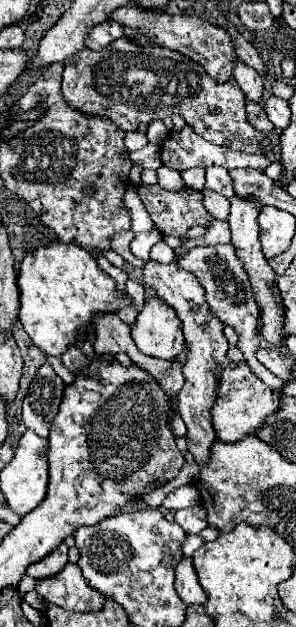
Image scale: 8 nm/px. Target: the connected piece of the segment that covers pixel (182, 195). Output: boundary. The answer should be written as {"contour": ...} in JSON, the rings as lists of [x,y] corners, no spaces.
{"contour":[[[140,185],[138,195],[150,213],[154,225],[164,235],[184,237],[192,225],[206,227],[212,221],[212,215],[204,209],[202,191],[180,189],[164,191],[160,185]]]}

